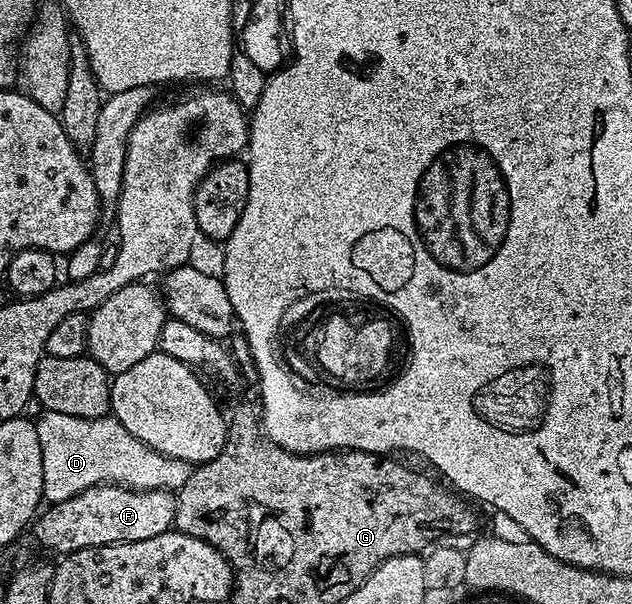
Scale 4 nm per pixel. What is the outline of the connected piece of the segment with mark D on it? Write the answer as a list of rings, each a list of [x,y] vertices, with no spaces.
[[[43,411],[41,417],[35,419],[36,433],[42,451],[43,499],[47,503],[58,503],[82,493],[84,489],[98,484],[118,484],[125,488],[164,489],[178,491],[182,488],[193,472],[193,465],[184,460],[172,459],[156,450],[152,450],[146,443],[140,442],[134,435],[129,434],[119,420],[113,416],[100,419],[76,418],[68,414],[56,414]]]

